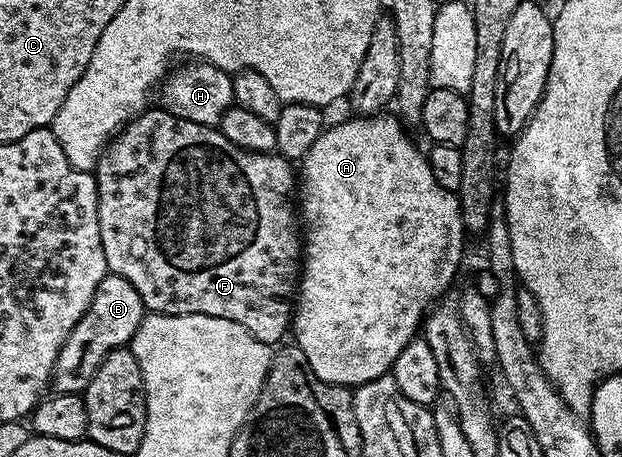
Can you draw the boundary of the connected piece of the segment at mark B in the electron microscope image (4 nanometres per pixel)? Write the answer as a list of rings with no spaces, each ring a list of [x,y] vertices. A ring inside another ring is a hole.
[[[110,274],[101,278],[93,294],[93,302],[89,310],[85,310],[81,322],[73,326],[69,338],[65,338],[65,346],[61,346],[61,354],[57,354],[53,373],[54,391],[76,394],[84,392],[93,374],[97,374],[103,359],[113,350],[130,345],[144,315],[145,309],[141,302],[141,294],[137,294],[137,290],[133,290],[133,286],[125,282],[125,278]]]

